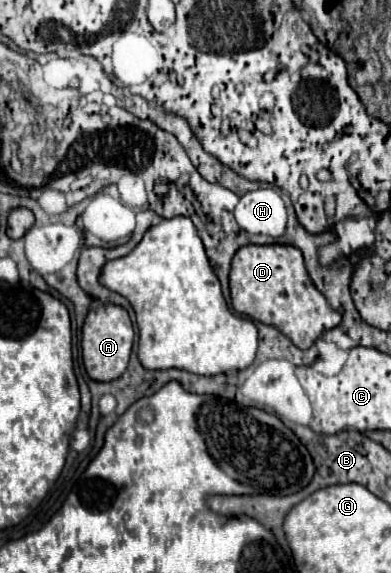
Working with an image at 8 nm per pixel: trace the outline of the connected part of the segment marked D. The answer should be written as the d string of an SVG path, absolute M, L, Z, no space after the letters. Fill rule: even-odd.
M245 245L231 263L231 303L233 309L255 321L275 325L299 349L309 349L323 331L339 325L339 313L327 303L307 275L303 255L293 245Z

